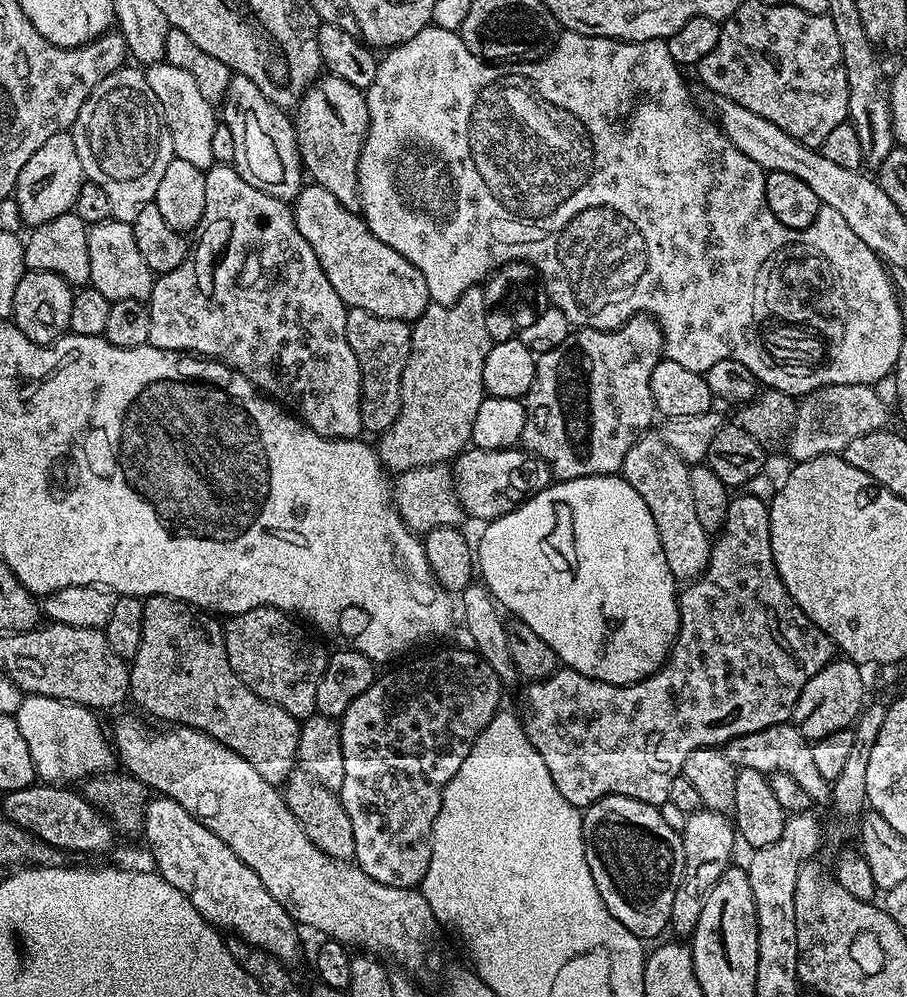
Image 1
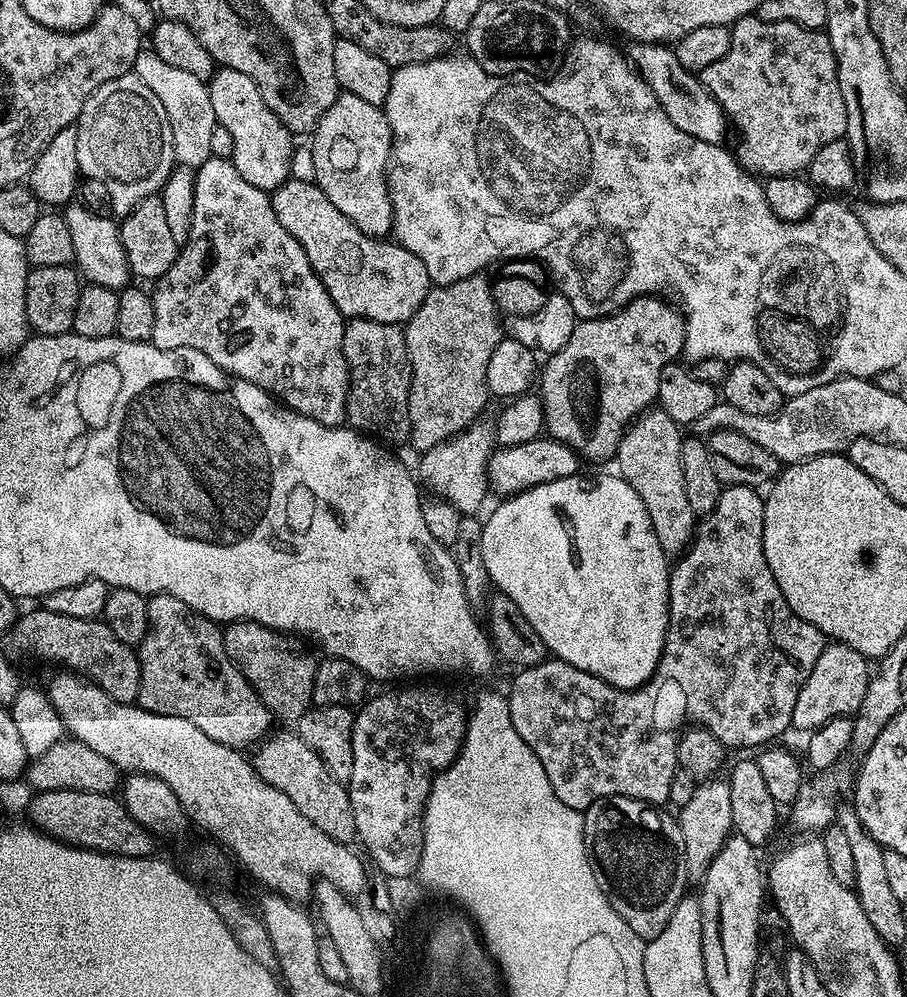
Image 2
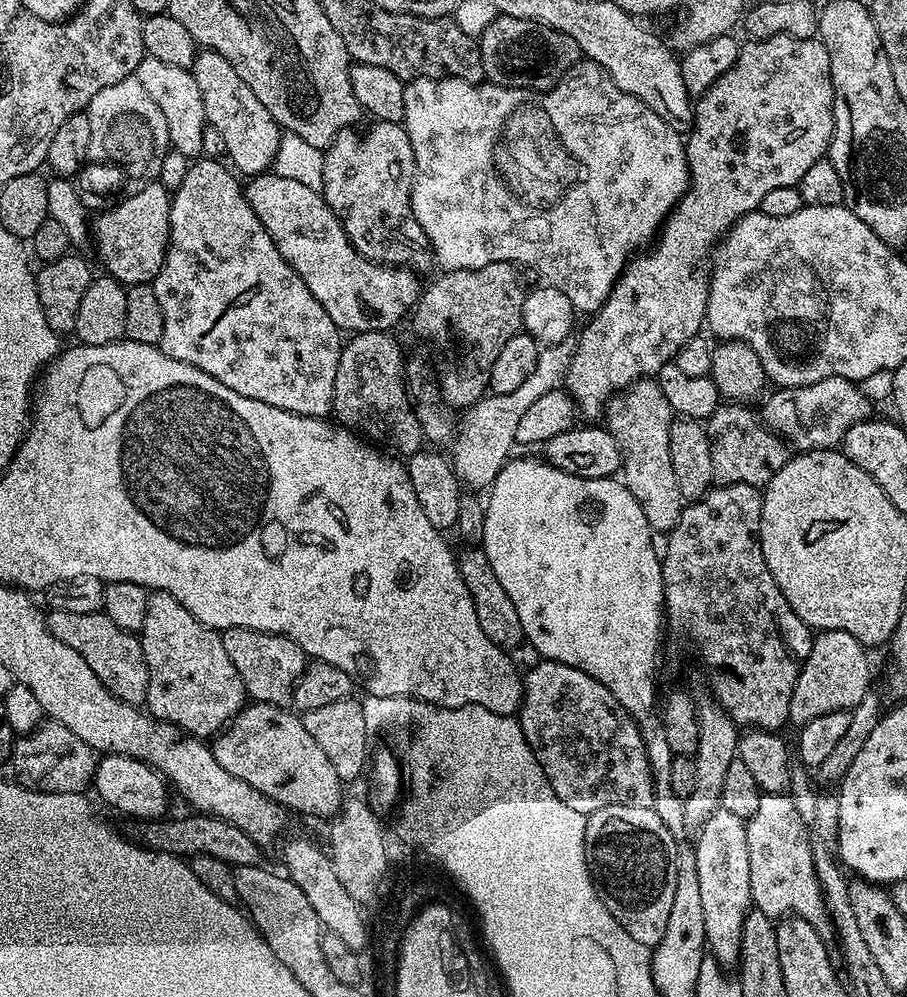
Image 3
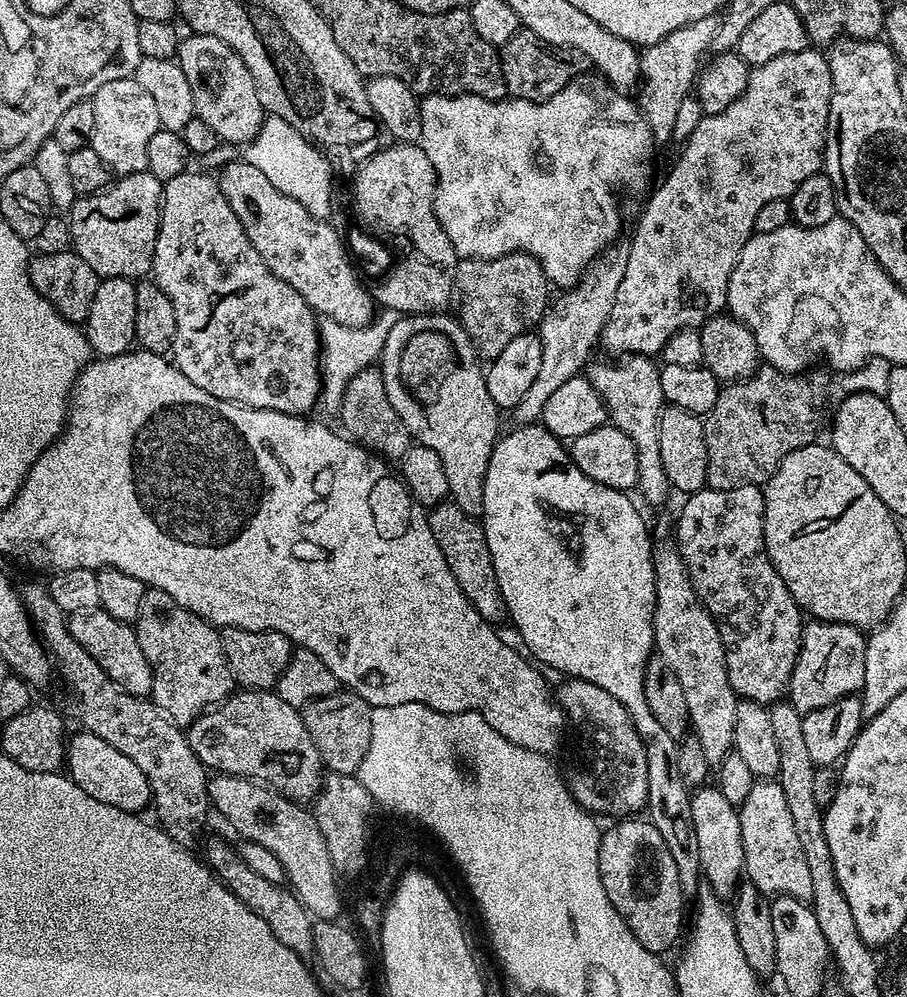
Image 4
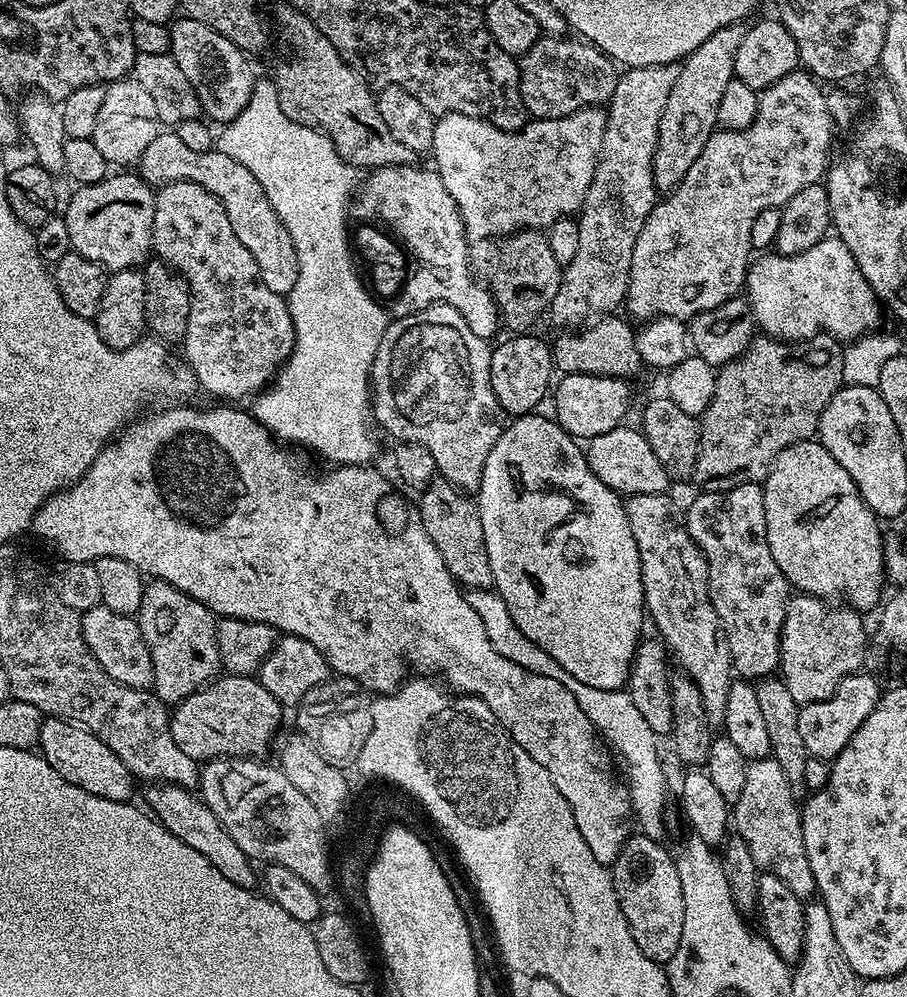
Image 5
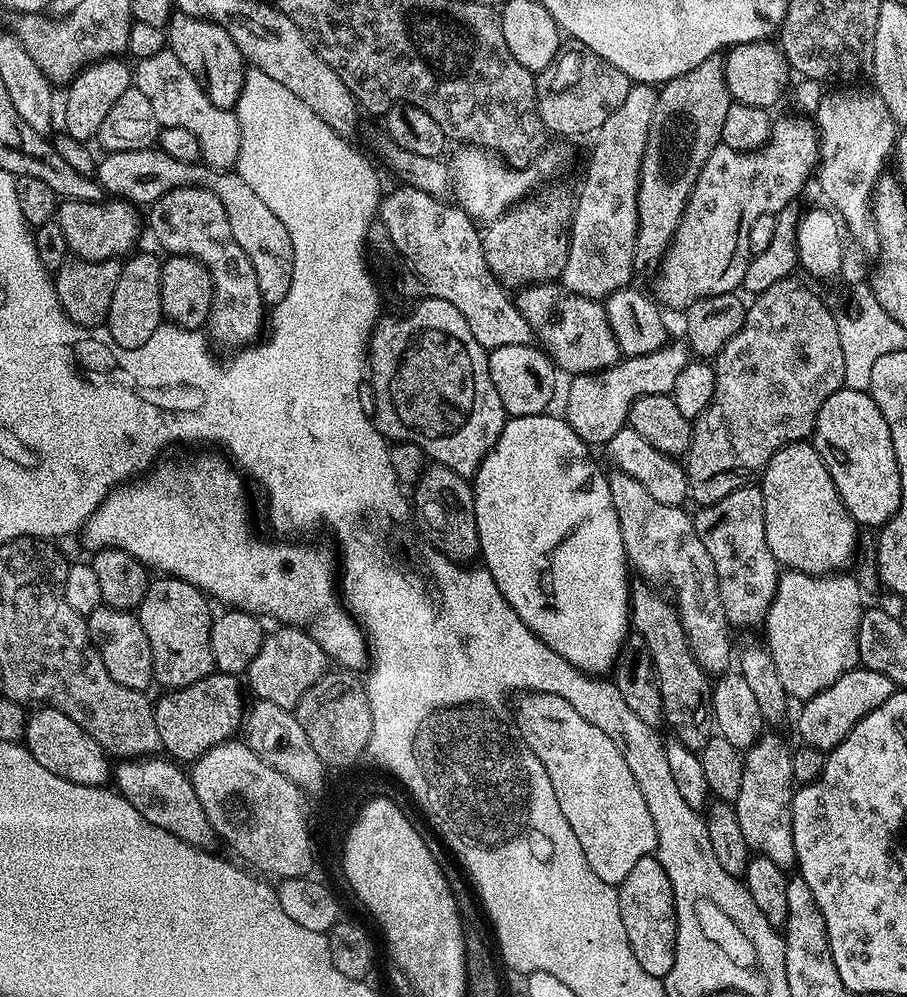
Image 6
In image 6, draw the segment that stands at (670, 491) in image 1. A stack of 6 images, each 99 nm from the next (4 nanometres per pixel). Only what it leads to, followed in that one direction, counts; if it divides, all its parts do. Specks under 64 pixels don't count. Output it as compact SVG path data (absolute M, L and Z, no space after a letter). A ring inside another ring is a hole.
M560 282L529 284L517 292L520 293L515 293L514 296L516 308L522 314L522 318L530 322L535 337L561 373L568 372L567 374L572 376L581 376L583 372L598 372L601 368L609 368L612 364L620 363L622 353L601 301L574 294Z

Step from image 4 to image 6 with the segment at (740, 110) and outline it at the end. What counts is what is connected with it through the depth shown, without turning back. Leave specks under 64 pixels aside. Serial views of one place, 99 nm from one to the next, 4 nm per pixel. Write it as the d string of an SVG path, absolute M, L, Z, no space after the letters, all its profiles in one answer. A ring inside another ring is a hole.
M807 115L784 116L777 119L772 126L772 137L767 144L754 152L739 152L721 143L706 158L706 166L698 174L694 182L694 190L686 202L686 210L678 222L678 230L668 245L664 259L658 265L660 273L656 276L656 292L654 296L661 305L669 304L672 308L687 309L689 304L698 302L714 294L736 292L744 283L746 266L752 256L750 250L750 226L754 226L762 214L775 216L787 204L797 199L808 179L812 180L820 163L820 133L817 126Z

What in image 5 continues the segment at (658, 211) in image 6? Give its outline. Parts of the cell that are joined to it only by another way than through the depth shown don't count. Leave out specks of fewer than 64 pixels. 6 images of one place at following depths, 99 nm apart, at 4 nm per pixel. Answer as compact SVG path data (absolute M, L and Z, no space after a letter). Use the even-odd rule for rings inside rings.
M741 22L722 26L722 30L714 30L714 34L710 34L710 38L706 38L706 42L702 42L702 46L698 46L698 50L694 50L689 56L684 57L680 64L680 73L674 81L674 86L670 89L670 98L666 98L666 110L662 110L662 122L658 122L658 142L654 150L652 173L657 189L661 193L671 192L678 186L678 182L682 182L682 178L686 176L686 170L690 170L690 166L694 166L694 158L698 158L698 154L702 154L702 146L706 146L712 133L717 131L718 102L722 102L723 91L735 77L734 54L738 54L738 46L748 27L747 23Z

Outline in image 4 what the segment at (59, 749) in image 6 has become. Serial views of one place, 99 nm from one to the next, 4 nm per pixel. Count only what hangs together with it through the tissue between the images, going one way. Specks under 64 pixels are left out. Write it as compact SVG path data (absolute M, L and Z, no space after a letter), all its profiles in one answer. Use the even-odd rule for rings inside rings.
M83 730L77 732L77 736L69 735L66 740L66 775L74 781L78 790L86 790L90 798L98 798L98 802L106 802L106 806L118 806L118 810L143 813L143 808L149 807L152 798L152 791L146 782L146 774L142 774L141 768L133 760L126 758L126 754L114 750L110 742L102 742L98 734Z

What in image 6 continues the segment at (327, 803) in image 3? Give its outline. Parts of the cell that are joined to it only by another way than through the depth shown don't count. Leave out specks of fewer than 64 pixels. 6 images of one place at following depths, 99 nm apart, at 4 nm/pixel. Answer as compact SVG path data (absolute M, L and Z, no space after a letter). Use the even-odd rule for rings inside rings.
M213 671L211 676L204 676L185 688L165 691L163 695L164 697L160 701L157 699L154 704L158 738L161 749L173 761L194 762L208 748L233 739L241 731L246 715L245 693L242 691L241 681L235 676Z

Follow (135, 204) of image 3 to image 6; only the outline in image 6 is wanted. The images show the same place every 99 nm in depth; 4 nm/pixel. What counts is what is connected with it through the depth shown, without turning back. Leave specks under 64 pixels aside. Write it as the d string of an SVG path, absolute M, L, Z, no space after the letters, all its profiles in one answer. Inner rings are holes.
M105 198L94 202L64 200L57 207L54 219L62 226L68 251L73 257L81 260L111 260L127 257L137 247L135 244L140 236L142 216L136 212L139 212L137 205L121 198Z

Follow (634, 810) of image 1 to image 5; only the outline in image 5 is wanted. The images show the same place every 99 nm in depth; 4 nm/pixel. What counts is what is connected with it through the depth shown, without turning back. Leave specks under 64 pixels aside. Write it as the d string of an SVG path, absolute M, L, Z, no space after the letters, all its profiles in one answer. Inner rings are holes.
M632 834L625 840L618 859L610 865L610 871L622 914L626 914L638 950L654 963L666 966L674 958L678 942L682 942L682 921L686 918L682 878L678 878L673 853L648 836Z

